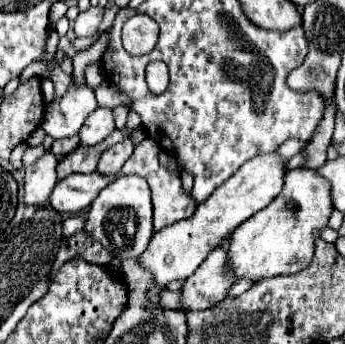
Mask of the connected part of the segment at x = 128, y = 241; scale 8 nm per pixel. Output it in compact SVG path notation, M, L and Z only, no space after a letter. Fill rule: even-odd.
M119 176L105 186L87 208L87 222L83 228L93 240L97 240L107 252L121 258L137 258L153 238L153 206L151 190L141 176Z

